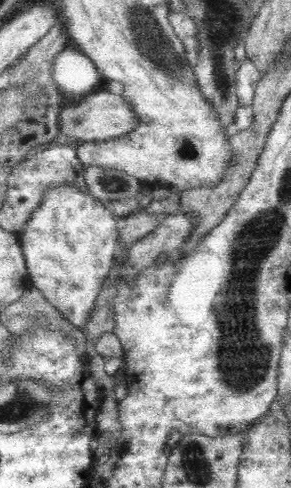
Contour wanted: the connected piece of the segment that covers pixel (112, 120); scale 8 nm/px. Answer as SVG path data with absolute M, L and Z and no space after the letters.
M106 90L87 95L83 100L65 101L59 114L60 134L79 140L81 143L102 141L127 134L139 124L137 115L124 96L109 93Z

